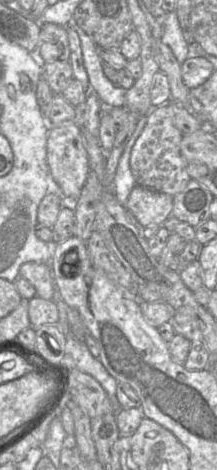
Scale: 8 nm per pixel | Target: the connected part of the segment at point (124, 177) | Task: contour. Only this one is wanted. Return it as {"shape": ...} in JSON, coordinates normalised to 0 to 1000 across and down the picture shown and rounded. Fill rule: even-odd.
{"shape":[[[677,245],[645,247],[627,272],[576,311],[576,317],[553,334],[525,385],[516,389],[516,411],[539,428],[576,436],[590,417],[608,402],[631,394],[599,357],[599,334],[608,315],[659,279],[677,260]]]}

